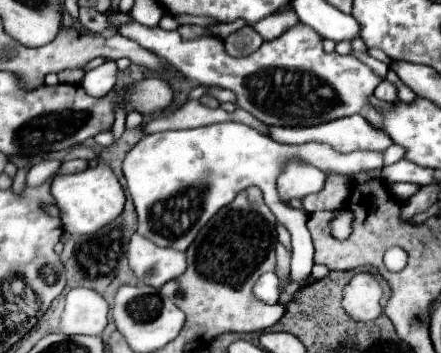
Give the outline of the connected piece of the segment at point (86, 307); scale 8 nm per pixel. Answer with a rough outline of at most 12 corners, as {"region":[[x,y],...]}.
{"region":[[84,287],[66,295],[60,333],[100,335],[108,301]]}

